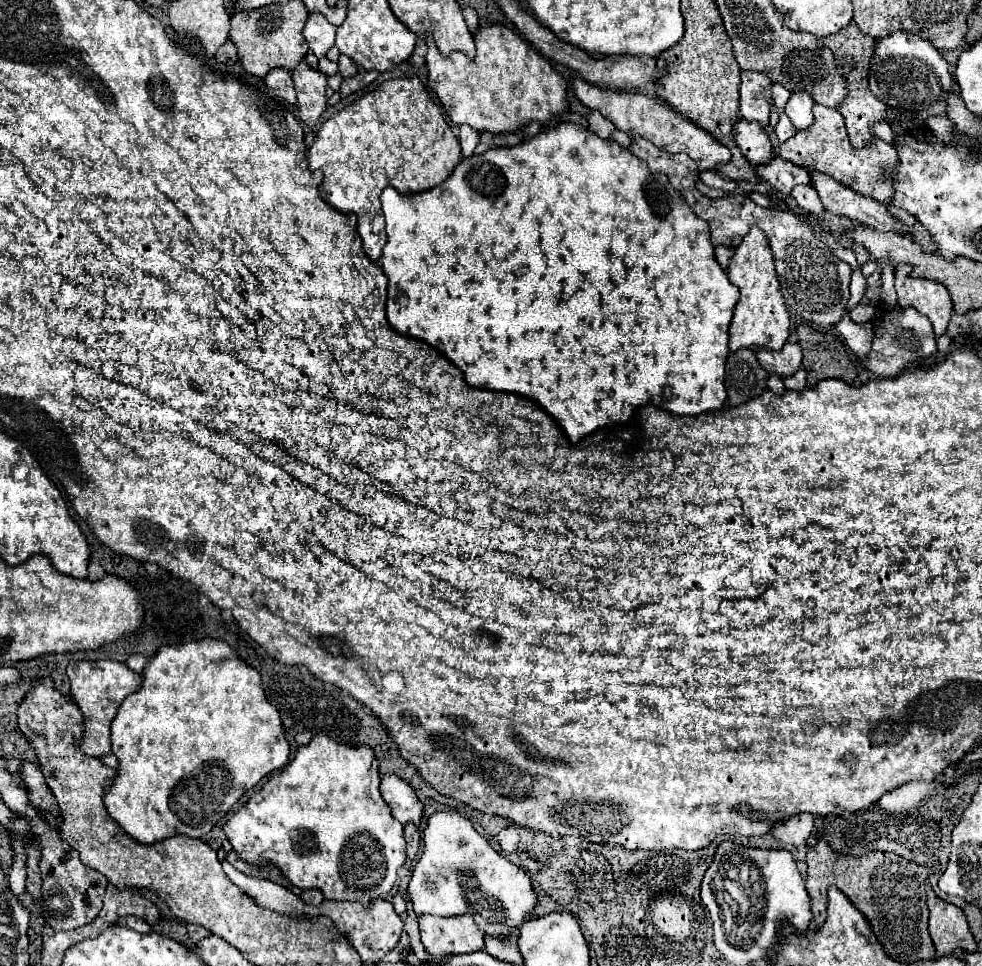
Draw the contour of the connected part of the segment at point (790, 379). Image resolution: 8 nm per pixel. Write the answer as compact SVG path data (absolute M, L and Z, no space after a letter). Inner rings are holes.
M800 368L794 376L786 376L784 378L784 386L788 390L802 390L802 388L806 388L806 370Z

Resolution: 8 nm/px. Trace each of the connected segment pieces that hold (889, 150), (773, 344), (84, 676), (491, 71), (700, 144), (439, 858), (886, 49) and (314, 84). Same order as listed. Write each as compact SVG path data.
M814 106L814 124L808 130L796 132L790 140L780 144L780 156L792 164L802 168L816 168L834 180L846 184L858 194L870 196L878 202L890 204L894 198L894 168L898 168L898 152L896 148L882 140L874 140L870 146L856 150L846 134L846 126L842 114L834 108Z
M750 228L742 238L728 264L728 278L740 288L740 300L734 308L734 318L730 322L730 350L738 348L772 348L780 350L790 336L790 316L780 294L780 282L774 270L774 258L770 252L770 242L760 228Z
M78 660L78 662L70 662L68 664L68 678L72 684L72 698L78 704L80 712L84 714L84 740L82 740L82 750L88 756L96 756L102 758L106 754L112 752L110 746L110 722L118 710L118 706L122 704L122 700L136 692L142 684L142 676L134 670L130 670L126 664L122 662L114 662L114 660Z
M500 22L480 24L474 32L474 44L474 60L462 52L452 52L444 58L438 52L434 38L426 36L428 84L454 124L468 124L478 132L488 130L498 134L514 132L530 120L548 122L554 114L568 110L564 78L542 54L538 54L528 42L522 42L522 38L510 28Z
M580 78L572 80L572 90L584 106L588 106L590 110L602 112L602 116L608 118L612 124L616 124L618 130L626 132L628 136L642 136L642 138L654 142L658 148L668 150L668 152L686 152L698 164L700 170L714 170L718 162L730 160L730 150L726 146L718 144L708 132L694 126L690 120L684 120L682 116L674 114L670 108L666 108L664 102L646 98L644 94L602 90Z
M436 812L428 818L424 830L422 852L412 868L412 878L408 884L408 898L416 914L432 916L458 916L470 914L476 926L488 936L506 936L514 926L522 924L536 904L536 894L532 890L530 878L511 862L502 858L484 836L476 832L472 822L458 812Z
M894 32L878 40L870 62L870 90L888 108L912 112L922 120L946 114L946 98L954 92L944 56L928 40L908 32Z
M300 62L292 70L292 80L298 94L298 116L304 124L314 126L326 108L326 76L306 62Z

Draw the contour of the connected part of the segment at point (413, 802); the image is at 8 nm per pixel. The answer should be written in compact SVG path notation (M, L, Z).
M384 774L380 792L382 792L384 800L390 804L392 816L398 822L402 822L402 824L414 822L416 826L420 826L422 802L416 798L414 790L402 778L398 778L394 774Z

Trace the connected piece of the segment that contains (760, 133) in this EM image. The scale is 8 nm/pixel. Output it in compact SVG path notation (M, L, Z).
M740 118L734 124L734 140L752 166L764 164L772 158L772 144L766 130L758 122L746 122Z

